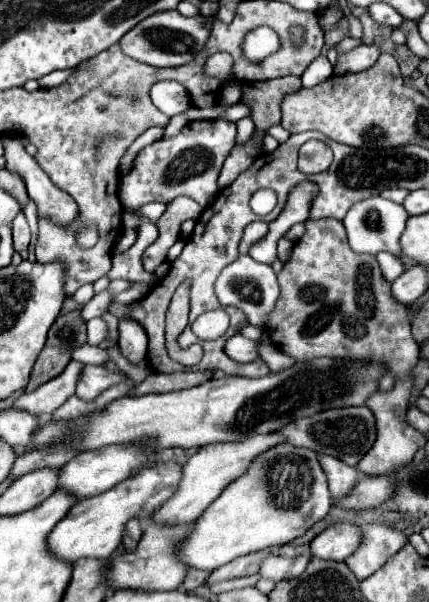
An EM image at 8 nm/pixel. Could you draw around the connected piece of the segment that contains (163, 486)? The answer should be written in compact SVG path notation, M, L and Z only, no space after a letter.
M158 462L154 468L144 468L136 476L122 480L110 490L78 500L68 514L48 534L48 550L68 564L80 558L110 558L122 542L124 524L130 518L148 518L162 500L168 500L180 480L180 466L174 462Z

